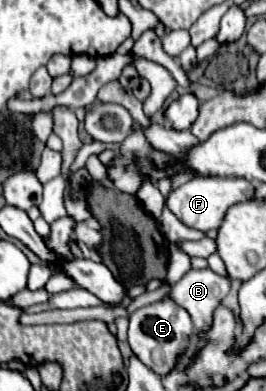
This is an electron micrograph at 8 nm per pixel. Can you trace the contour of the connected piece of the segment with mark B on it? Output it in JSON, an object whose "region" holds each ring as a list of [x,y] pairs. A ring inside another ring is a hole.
{"region":[[[209,267],[187,271],[171,289],[169,297],[193,319],[197,336],[210,329],[211,313],[231,289],[231,279]]]}

